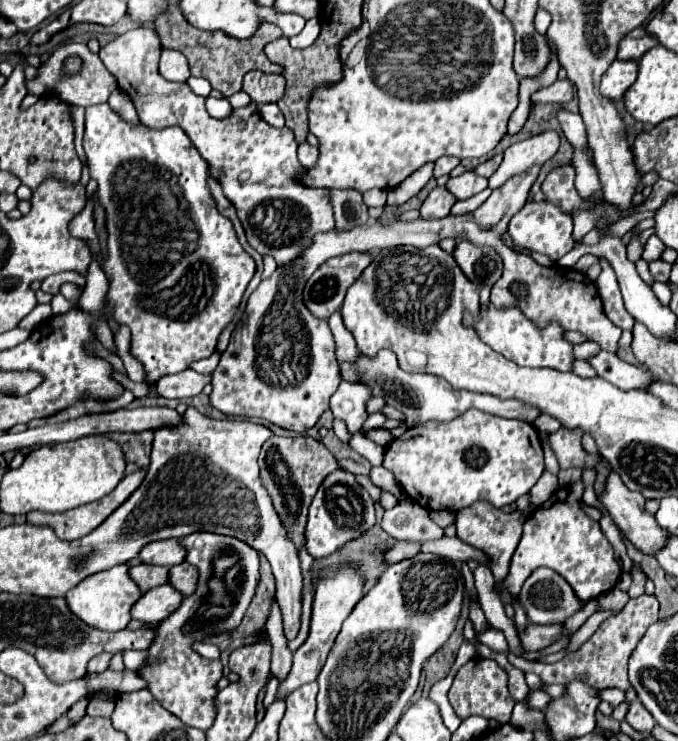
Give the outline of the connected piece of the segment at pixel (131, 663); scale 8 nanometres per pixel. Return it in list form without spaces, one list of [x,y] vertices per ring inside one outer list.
[[[126,650],[124,652],[124,664],[128,670],[142,670],[144,666],[148,666],[148,652]]]

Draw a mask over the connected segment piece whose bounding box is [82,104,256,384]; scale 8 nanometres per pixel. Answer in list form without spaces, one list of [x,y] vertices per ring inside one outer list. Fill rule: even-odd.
[[[98,104],[98,106],[90,106],[86,110],[86,132],[83,136],[83,149],[88,158],[88,168],[90,168],[90,176],[96,178],[98,182],[98,198],[100,204],[106,208],[106,228],[108,228],[108,258],[104,260],[104,272],[110,276],[110,290],[106,296],[106,308],[104,308],[104,316],[108,320],[110,310],[108,306],[114,306],[114,318],[118,324],[128,324],[132,330],[132,346],[130,352],[134,358],[138,358],[138,362],[144,366],[144,380],[148,384],[156,384],[162,376],[168,374],[176,374],[186,370],[192,362],[208,358],[214,348],[216,348],[216,340],[220,336],[220,332],[226,328],[226,324],[234,318],[238,304],[242,300],[242,294],[248,286],[248,282],[254,276],[254,260],[250,258],[248,252],[244,252],[244,248],[240,246],[240,242],[236,240],[236,232],[232,228],[232,224],[228,222],[228,218],[224,218],[218,210],[216,204],[208,192],[208,164],[206,160],[198,154],[198,150],[194,148],[194,144],[188,140],[188,136],[182,132],[182,128],[162,128],[162,130],[152,130],[144,124],[128,124],[126,120],[122,120],[120,114],[116,114],[108,104]]]

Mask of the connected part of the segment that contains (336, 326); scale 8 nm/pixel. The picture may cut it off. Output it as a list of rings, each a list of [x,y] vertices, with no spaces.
[[[340,312],[332,314],[332,318],[328,320],[330,324],[330,330],[336,338],[336,358],[342,362],[342,360],[348,360],[348,362],[354,362],[356,360],[356,354],[358,354],[358,348],[356,348],[356,342],[352,338],[352,334],[344,328],[342,324],[342,316]]]

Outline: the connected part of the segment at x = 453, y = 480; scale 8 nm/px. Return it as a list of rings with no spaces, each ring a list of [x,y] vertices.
[[[470,408],[468,412],[460,414],[456,420],[444,424],[428,422],[406,430],[404,436],[388,444],[382,464],[386,470],[390,470],[396,476],[396,480],[402,484],[408,496],[416,500],[422,508],[450,510],[450,512],[458,512],[480,498],[492,502],[496,508],[508,506],[516,502],[520,496],[528,494],[544,470],[540,438],[532,424],[484,414],[476,408]]]

